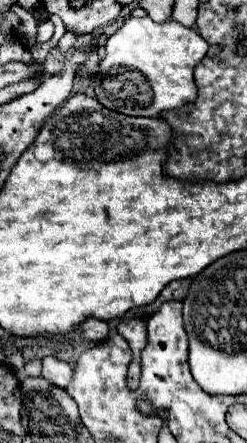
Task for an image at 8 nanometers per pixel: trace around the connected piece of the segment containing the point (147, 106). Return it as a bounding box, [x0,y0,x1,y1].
[94,17,208,117]

